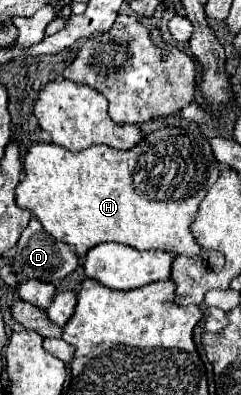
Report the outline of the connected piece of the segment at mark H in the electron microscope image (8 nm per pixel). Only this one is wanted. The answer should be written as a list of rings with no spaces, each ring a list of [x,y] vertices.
[[[188,126],[156,130],[132,150],[90,146],[82,152],[70,152],[64,146],[42,142],[32,144],[24,156],[24,178],[16,186],[16,204],[32,212],[50,236],[68,244],[80,256],[96,244],[118,242],[138,250],[164,250],[172,256],[200,256],[212,270],[220,270],[224,262],[222,254],[202,250],[190,234],[190,222],[194,222],[198,202],[202,202],[206,188],[212,186],[218,176],[218,162],[208,140]]]

